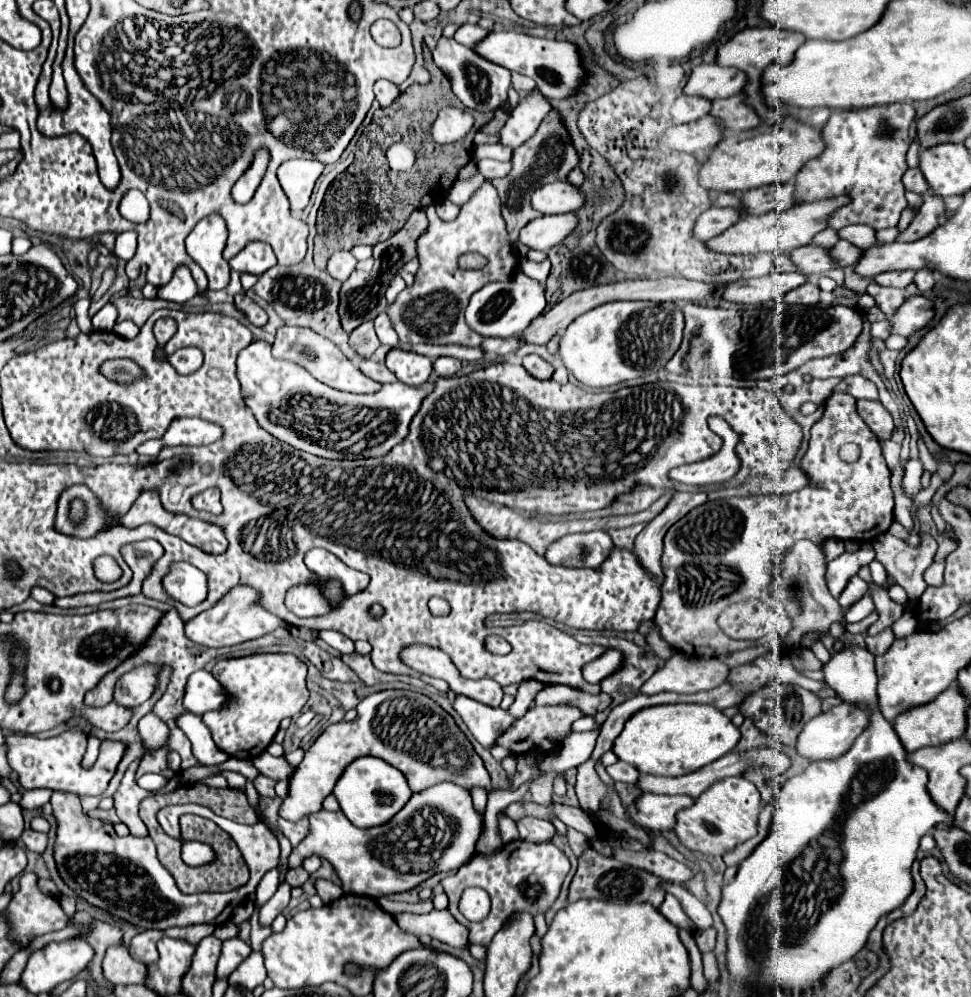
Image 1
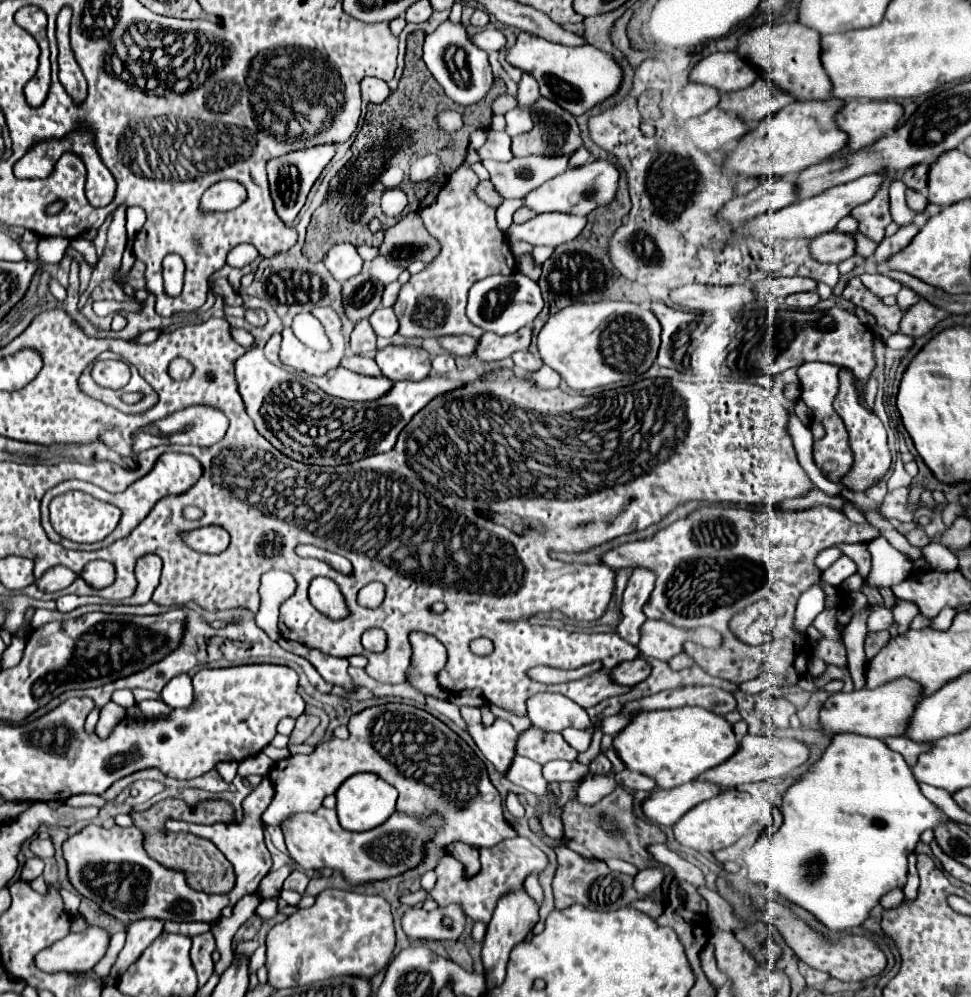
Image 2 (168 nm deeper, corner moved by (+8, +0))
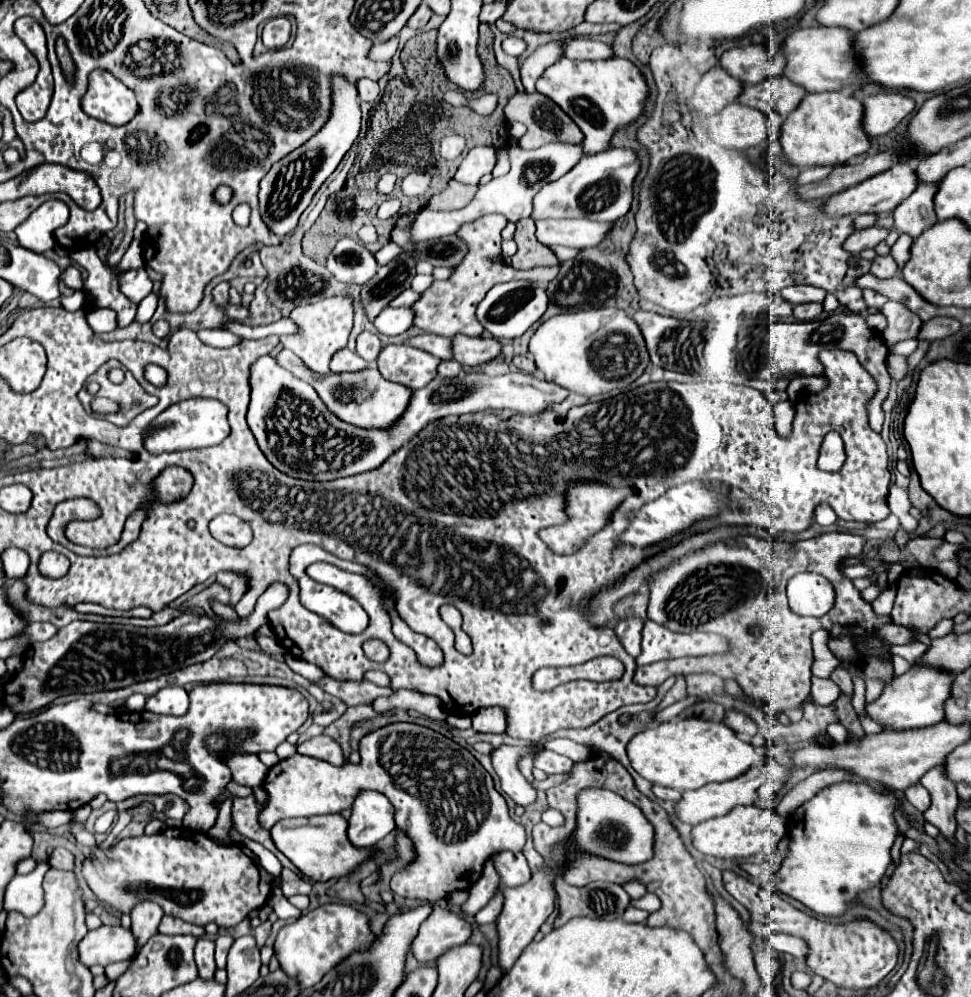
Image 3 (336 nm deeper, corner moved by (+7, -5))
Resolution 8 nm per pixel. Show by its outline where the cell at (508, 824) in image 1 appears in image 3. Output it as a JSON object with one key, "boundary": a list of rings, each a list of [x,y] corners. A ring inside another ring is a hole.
{"boundary":[[[399,722],[367,734],[361,742],[361,762],[357,766],[345,762],[345,766],[333,768],[319,758],[293,754],[269,770],[263,782],[267,800],[259,812],[259,824],[265,830],[283,818],[343,812],[351,808],[359,790],[383,792],[389,798],[396,827],[411,838],[417,852],[403,872],[393,874],[391,890],[399,896],[419,898],[433,904],[431,916],[421,924],[413,942],[413,956],[421,964],[437,960],[445,950],[465,944],[471,938],[471,924],[447,910],[447,906],[437,904],[445,902],[451,892],[461,890],[459,882],[465,882],[465,876],[471,886],[471,872],[477,868],[481,874],[481,868],[491,854],[523,850],[527,840],[525,828],[511,820],[505,798],[493,788],[491,774],[475,760],[475,756],[443,734],[417,724]]]}

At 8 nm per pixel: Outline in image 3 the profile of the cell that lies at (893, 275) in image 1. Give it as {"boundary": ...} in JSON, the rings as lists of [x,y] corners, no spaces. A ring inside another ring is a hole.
{"boundary":[[[863,290],[863,298],[865,298],[867,308],[877,308],[877,310],[887,302],[885,296],[881,296],[881,294],[873,294],[873,290]]]}

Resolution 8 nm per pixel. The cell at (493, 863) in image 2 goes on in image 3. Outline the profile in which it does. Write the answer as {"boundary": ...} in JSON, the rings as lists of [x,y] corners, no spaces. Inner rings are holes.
{"boundary":[[[489,860],[485,864],[485,870],[481,874],[481,878],[471,886],[471,892],[469,892],[469,900],[461,906],[463,908],[463,914],[477,914],[483,906],[487,906],[487,902],[493,898],[493,894],[497,892],[499,888],[499,874],[495,872],[493,868],[493,862]]]}

